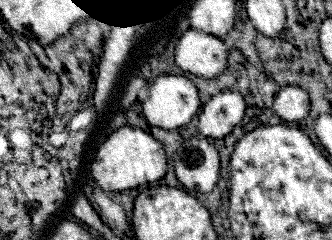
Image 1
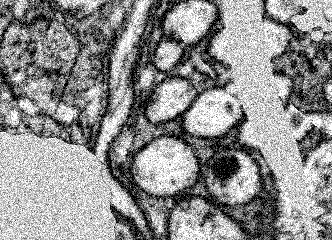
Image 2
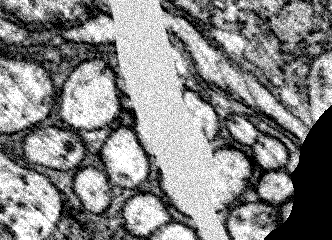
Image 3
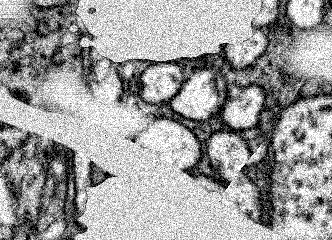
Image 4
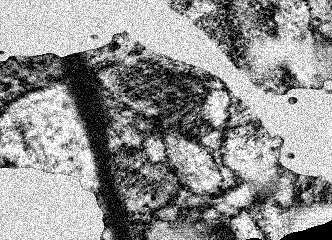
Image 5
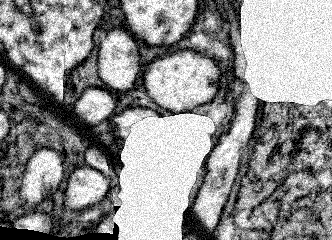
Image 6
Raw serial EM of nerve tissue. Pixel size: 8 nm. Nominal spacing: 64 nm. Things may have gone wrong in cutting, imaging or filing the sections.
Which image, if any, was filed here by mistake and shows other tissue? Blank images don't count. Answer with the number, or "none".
5

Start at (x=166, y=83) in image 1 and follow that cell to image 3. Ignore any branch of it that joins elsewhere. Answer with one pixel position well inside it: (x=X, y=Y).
(x=127, y=164)

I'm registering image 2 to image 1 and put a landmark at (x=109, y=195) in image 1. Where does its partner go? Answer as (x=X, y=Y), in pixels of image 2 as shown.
(x=149, y=199)

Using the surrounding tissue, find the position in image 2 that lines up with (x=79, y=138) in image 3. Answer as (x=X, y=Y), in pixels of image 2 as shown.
(x=214, y=161)

